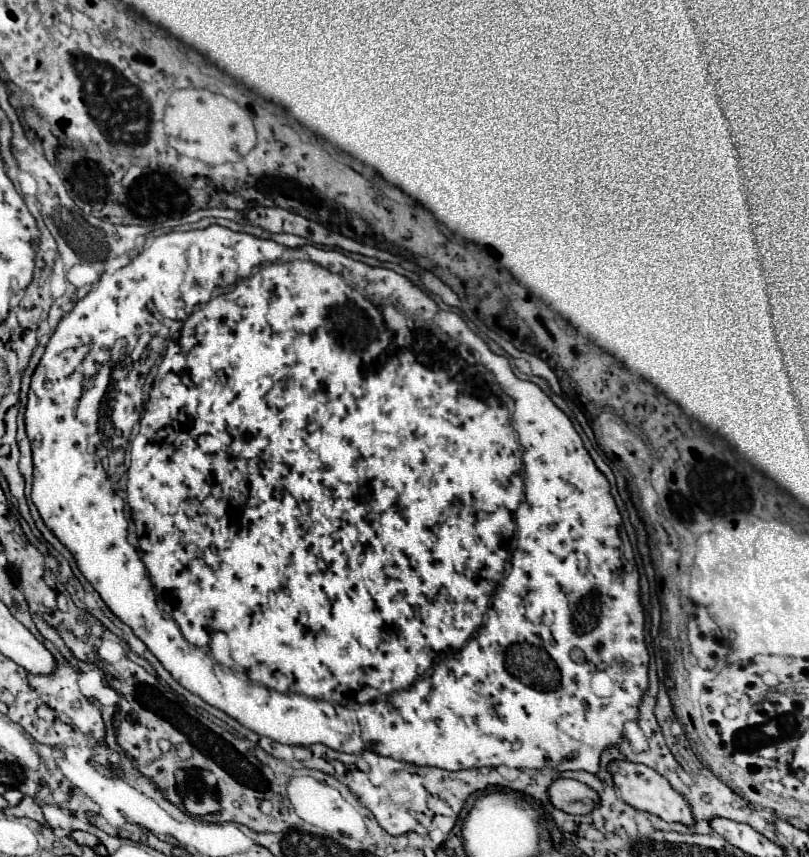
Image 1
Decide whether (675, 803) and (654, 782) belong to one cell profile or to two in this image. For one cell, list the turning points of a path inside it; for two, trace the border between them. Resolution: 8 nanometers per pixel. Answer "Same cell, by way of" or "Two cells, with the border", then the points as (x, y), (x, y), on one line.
Same cell, by way of (665, 792)

